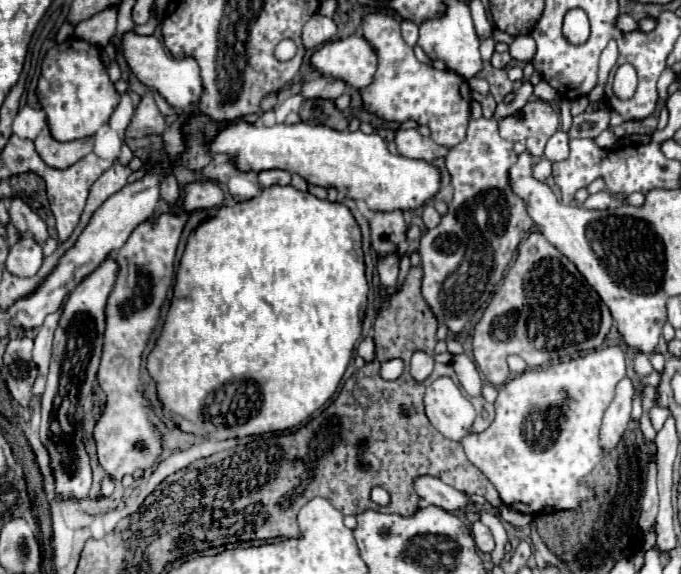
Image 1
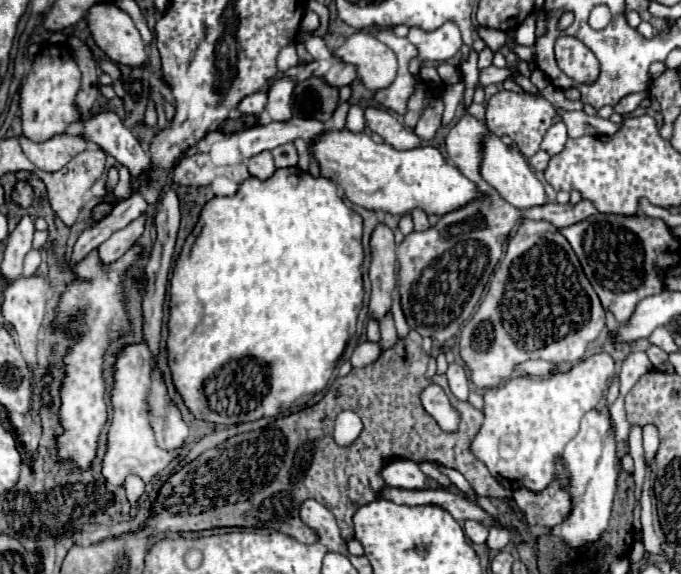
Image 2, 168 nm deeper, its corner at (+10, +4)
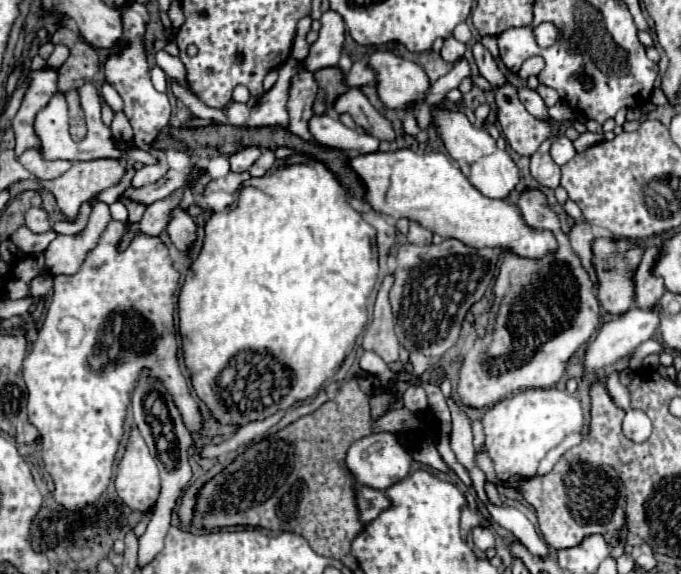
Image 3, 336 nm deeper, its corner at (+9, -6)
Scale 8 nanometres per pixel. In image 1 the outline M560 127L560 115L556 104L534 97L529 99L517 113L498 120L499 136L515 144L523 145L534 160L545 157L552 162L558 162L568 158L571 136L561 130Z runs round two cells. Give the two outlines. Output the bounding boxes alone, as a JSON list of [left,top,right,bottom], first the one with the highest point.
[[498,98,561,160],[544,128,571,162]]

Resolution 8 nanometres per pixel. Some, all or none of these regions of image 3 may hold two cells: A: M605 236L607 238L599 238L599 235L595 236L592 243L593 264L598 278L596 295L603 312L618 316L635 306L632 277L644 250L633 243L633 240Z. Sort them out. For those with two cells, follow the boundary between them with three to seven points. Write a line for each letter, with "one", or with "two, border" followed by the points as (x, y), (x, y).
A: one

